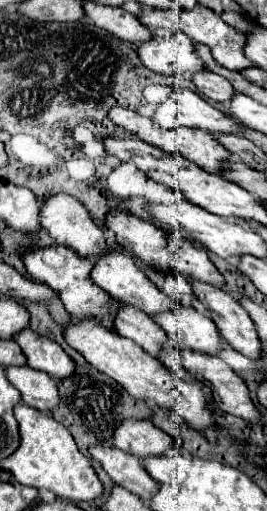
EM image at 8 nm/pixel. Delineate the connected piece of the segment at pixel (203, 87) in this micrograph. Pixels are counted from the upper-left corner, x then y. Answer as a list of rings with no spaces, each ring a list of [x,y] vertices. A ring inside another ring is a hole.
[[[200,72],[194,76],[192,82],[198,86],[198,90],[204,96],[208,96],[216,102],[222,102],[222,104],[228,102],[230,98],[234,98],[234,94],[238,94],[232,90],[230,82],[226,82],[222,76],[214,76],[212,72]]]

